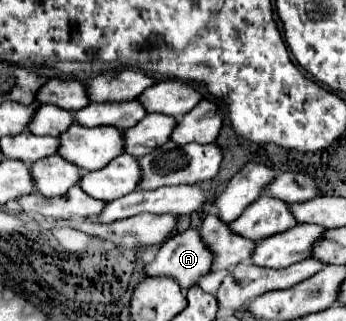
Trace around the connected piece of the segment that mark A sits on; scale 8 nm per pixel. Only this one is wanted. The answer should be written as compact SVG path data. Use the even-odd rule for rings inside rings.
M191 227L167 239L157 257L145 265L145 273L151 277L173 277L181 289L187 291L191 285L197 285L203 275L211 273L213 259L215 255L203 241L199 229Z

